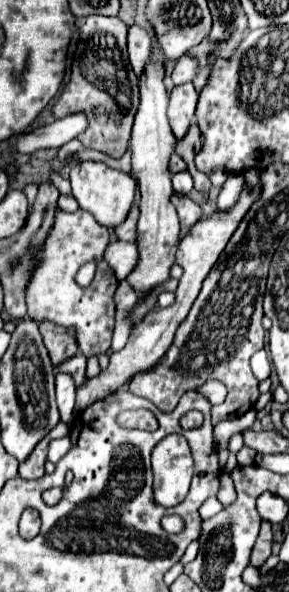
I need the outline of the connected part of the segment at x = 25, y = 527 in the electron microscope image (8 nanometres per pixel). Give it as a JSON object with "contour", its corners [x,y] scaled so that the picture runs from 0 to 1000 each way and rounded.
{"contour":[[[111,858],[87,860],[76,873],[69,873],[69,904],[83,910],[111,910],[131,904],[138,890],[142,877],[131,863]]]}

